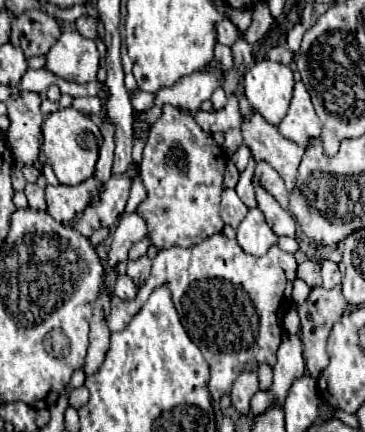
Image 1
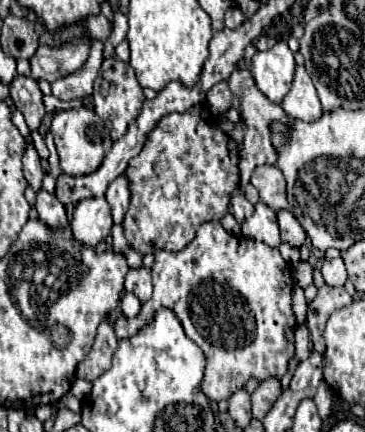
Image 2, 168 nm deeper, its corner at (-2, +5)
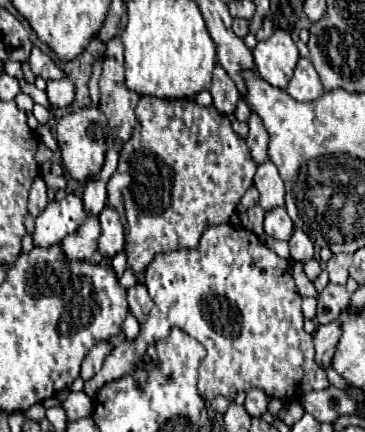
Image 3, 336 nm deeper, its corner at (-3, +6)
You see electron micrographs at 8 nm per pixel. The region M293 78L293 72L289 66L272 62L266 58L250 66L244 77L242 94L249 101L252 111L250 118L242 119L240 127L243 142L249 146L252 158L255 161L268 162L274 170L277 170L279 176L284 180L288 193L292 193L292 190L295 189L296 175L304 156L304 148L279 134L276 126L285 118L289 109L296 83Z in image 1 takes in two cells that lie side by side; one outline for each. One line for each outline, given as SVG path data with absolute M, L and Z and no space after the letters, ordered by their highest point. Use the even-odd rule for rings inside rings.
M265 58L246 71L242 94L249 101L252 111L258 111L276 127L289 109L296 83L293 78L289 66Z
M251 111L250 118L242 119L240 130L244 144L251 150L252 158L268 162L284 180L288 193L292 193L304 148L279 134L277 128L258 111Z

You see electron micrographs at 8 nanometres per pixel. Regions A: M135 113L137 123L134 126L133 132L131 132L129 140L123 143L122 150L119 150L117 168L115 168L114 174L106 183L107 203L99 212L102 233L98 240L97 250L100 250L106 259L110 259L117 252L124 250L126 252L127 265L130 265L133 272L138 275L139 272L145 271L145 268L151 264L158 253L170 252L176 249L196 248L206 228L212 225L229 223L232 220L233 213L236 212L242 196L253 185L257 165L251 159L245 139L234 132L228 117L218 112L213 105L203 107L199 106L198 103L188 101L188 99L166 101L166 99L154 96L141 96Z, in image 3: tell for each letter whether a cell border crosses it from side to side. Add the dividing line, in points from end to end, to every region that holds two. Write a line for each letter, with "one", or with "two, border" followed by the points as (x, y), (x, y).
A: two, border (107, 203), (110, 203), (116, 209), (124, 228), (123, 249)

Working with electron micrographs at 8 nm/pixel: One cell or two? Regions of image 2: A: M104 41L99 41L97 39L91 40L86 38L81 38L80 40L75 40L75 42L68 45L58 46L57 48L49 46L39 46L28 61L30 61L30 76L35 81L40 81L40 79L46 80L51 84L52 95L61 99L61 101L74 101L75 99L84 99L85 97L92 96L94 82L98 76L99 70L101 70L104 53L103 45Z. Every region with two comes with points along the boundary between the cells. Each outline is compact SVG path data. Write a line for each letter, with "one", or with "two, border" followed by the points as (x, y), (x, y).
A: two, border (91, 40), (87, 60), (77, 70), (61, 76), (50, 83)

